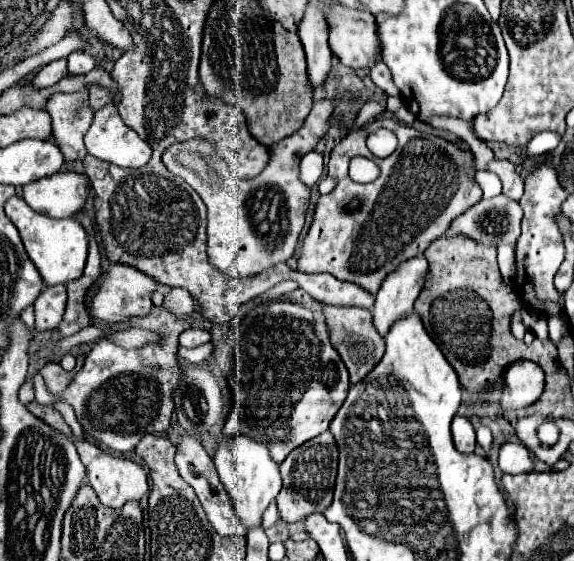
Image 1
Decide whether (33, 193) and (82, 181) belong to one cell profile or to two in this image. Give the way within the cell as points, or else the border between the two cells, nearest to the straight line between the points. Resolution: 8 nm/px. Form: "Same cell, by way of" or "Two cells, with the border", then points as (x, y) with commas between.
Same cell, by way of (33, 194), (55, 199), (71, 185)

